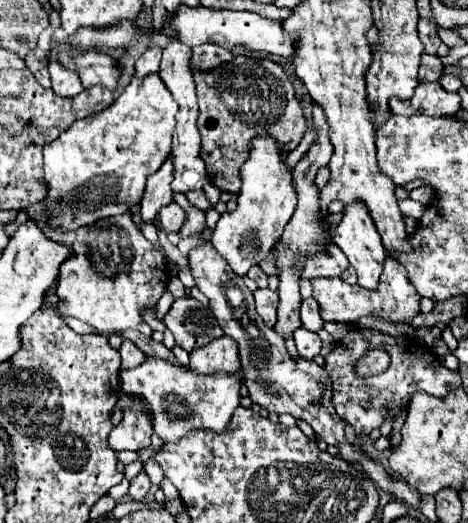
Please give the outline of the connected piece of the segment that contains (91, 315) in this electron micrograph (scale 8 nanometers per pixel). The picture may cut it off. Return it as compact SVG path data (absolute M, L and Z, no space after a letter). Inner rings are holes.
M130 214L98 220L78 228L76 234L76 256L62 264L56 284L58 316L76 318L92 326L98 334L122 334L132 328L152 336L152 328L142 318L142 312L156 306L158 298L166 292L168 266L162 252L152 248Z

